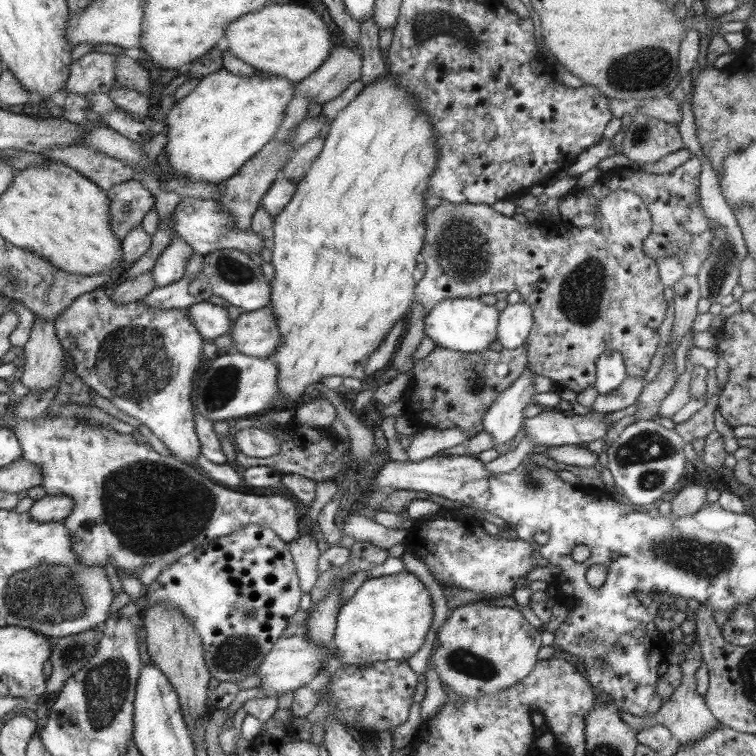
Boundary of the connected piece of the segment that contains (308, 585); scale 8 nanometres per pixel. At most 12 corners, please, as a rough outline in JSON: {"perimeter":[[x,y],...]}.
{"perimeter":[[312,534],[290,542],[303,593],[317,580],[319,548]]}

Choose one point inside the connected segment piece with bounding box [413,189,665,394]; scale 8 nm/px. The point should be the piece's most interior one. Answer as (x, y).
(592, 288)

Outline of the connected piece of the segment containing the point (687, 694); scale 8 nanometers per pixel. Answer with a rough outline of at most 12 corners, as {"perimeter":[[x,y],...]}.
{"perimeter":[[699,640],[683,651],[679,686],[653,716],[620,718],[635,732],[665,726],[687,747],[718,726],[695,688]]}

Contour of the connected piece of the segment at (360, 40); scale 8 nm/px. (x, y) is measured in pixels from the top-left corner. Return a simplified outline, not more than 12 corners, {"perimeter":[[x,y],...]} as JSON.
{"perimeter":[[373,16],[359,20],[358,78],[367,86],[387,73]]}

